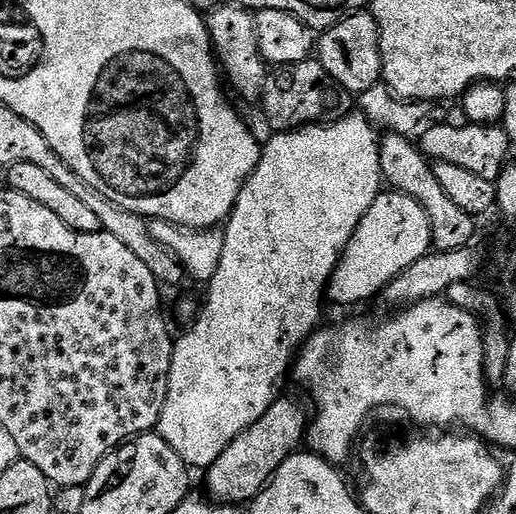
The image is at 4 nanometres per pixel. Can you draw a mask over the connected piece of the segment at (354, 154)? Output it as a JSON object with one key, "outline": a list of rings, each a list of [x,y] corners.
{"outline":[[[360,113],[347,114],[342,119],[336,119],[335,122],[328,125],[303,127],[299,131],[277,133],[272,137],[274,139],[269,144],[266,142],[262,146],[261,160],[246,181],[237,198],[237,204],[233,206],[233,211],[224,224],[223,257],[219,260],[219,270],[215,272],[215,277],[207,284],[209,296],[205,299],[205,308],[202,311],[200,308],[199,314],[192,324],[194,327],[182,339],[178,338],[173,345],[167,401],[163,405],[163,413],[159,417],[155,431],[156,434],[163,437],[163,441],[167,441],[167,445],[171,445],[171,449],[175,449],[175,453],[179,453],[185,466],[190,469],[196,469],[196,467],[208,469],[231,445],[231,441],[235,441],[235,437],[239,437],[239,433],[243,433],[251,425],[255,425],[255,421],[259,421],[259,417],[263,417],[263,413],[267,413],[267,409],[271,409],[273,402],[279,398],[277,386],[284,381],[288,371],[290,374],[291,364],[296,360],[301,346],[309,340],[314,331],[318,330],[319,324],[322,322],[322,320],[320,321],[321,302],[327,299],[327,288],[336,273],[341,255],[348,249],[349,242],[359,229],[359,223],[363,221],[367,209],[371,209],[371,205],[383,190],[379,135],[373,124]]]}

